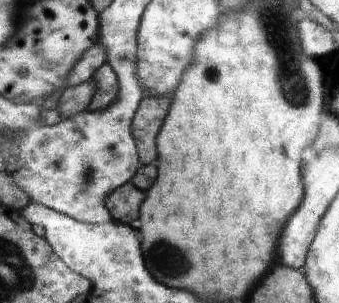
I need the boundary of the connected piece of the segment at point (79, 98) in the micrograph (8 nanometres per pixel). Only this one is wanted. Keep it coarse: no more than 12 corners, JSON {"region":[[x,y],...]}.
{"region":[[95,78],[67,87],[55,102],[63,118],[89,111]]}

